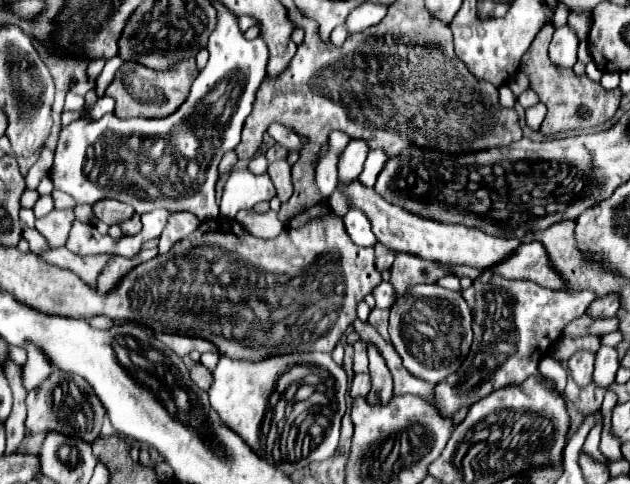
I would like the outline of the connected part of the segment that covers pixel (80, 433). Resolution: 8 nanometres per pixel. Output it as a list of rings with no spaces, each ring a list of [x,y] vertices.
[[[51,370],[49,378],[27,394],[27,410],[29,410],[29,414],[27,414],[25,426],[27,426],[29,434],[51,430],[51,432],[63,432],[67,436],[81,438],[89,444],[99,438],[103,418],[105,418],[105,408],[97,400],[97,396],[95,396],[93,388],[87,384],[87,380],[83,380],[77,374],[67,374],[61,370]]]

